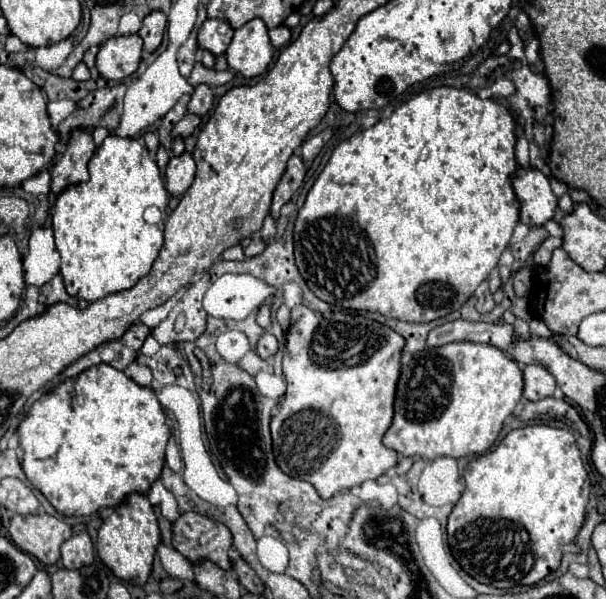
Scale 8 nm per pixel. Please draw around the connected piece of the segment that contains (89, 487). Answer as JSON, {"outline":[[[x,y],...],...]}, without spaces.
{"outline":[[[101,363],[59,383],[53,393],[33,401],[25,421],[19,425],[19,435],[25,451],[23,471],[31,485],[37,487],[61,515],[85,517],[105,507],[119,507],[131,493],[145,495],[161,477],[171,431],[165,423],[163,407],[151,387],[141,387],[123,371]]]}

